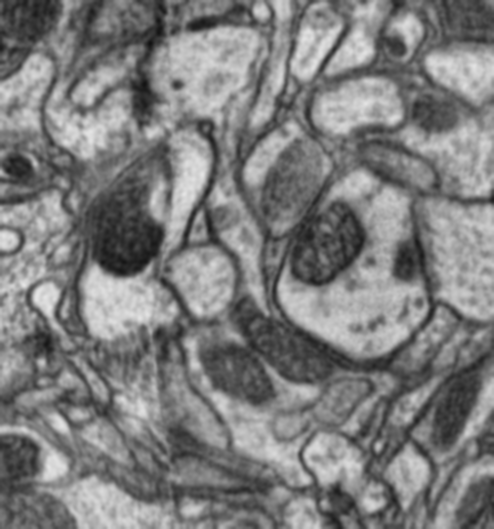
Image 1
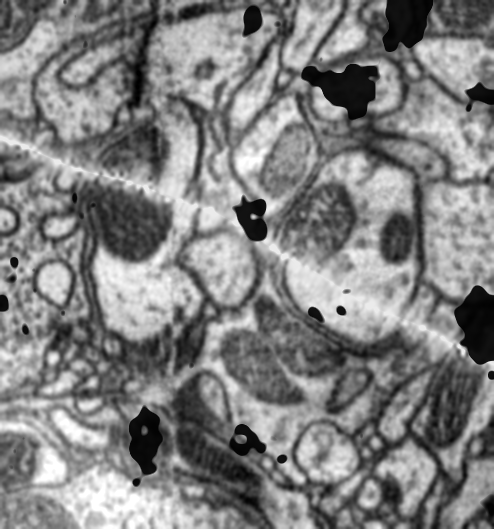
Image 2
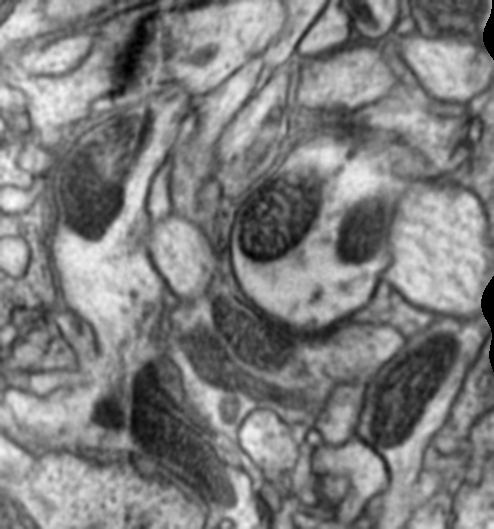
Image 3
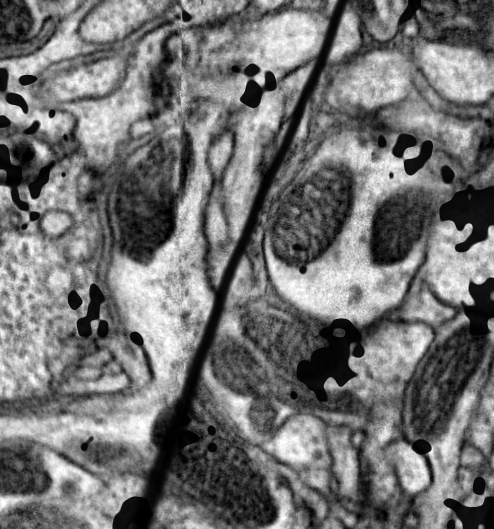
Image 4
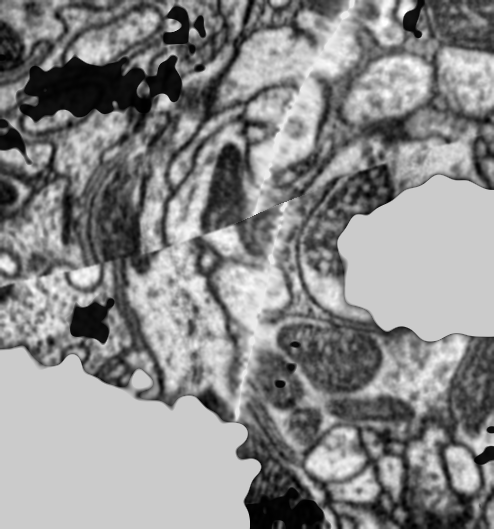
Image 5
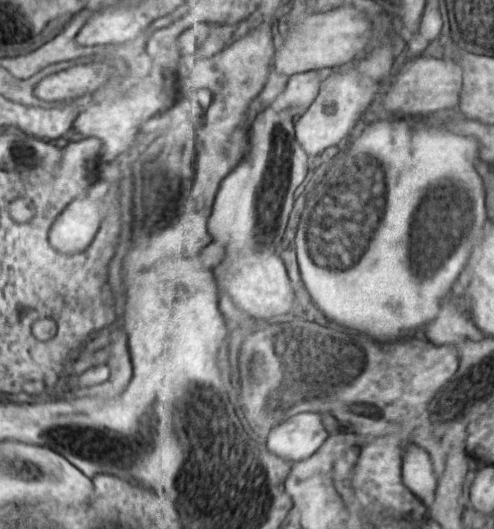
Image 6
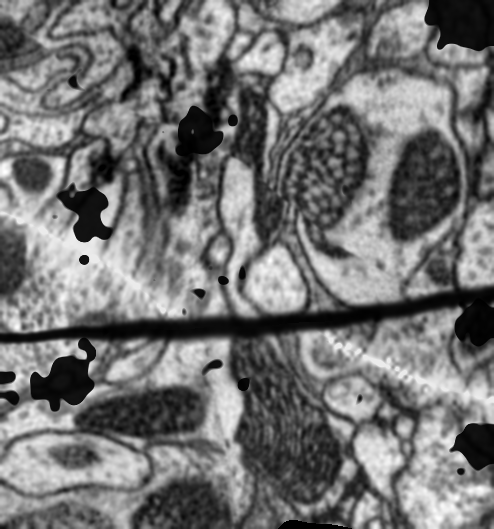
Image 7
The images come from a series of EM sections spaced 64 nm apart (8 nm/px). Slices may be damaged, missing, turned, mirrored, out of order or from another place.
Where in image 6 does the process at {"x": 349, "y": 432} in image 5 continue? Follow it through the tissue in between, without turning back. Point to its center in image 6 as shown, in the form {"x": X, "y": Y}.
{"x": 299, "y": 438}

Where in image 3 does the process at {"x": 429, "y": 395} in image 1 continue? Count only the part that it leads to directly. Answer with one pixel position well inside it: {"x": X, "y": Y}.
{"x": 339, "y": 424}

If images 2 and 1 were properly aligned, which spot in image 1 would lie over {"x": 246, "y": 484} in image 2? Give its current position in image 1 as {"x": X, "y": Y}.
{"x": 251, "y": 494}

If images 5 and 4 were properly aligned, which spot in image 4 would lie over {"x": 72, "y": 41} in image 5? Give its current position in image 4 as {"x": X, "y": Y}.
{"x": 84, "y": 17}

